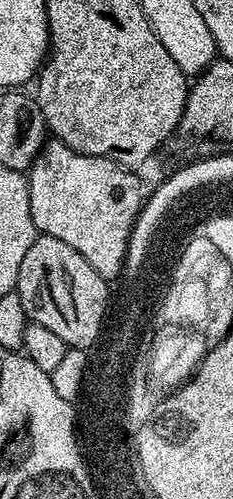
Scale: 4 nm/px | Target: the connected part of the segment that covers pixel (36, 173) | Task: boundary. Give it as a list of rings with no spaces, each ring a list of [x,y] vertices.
[[[47,139],[28,171],[28,198],[35,229],[72,246],[72,250],[76,250],[76,254],[80,254],[80,258],[84,258],[84,262],[88,262],[88,266],[106,281],[117,281],[126,260],[130,232],[144,203],[142,184],[134,175],[131,169],[122,167],[115,160],[108,160],[105,156],[85,156],[56,139]]]

